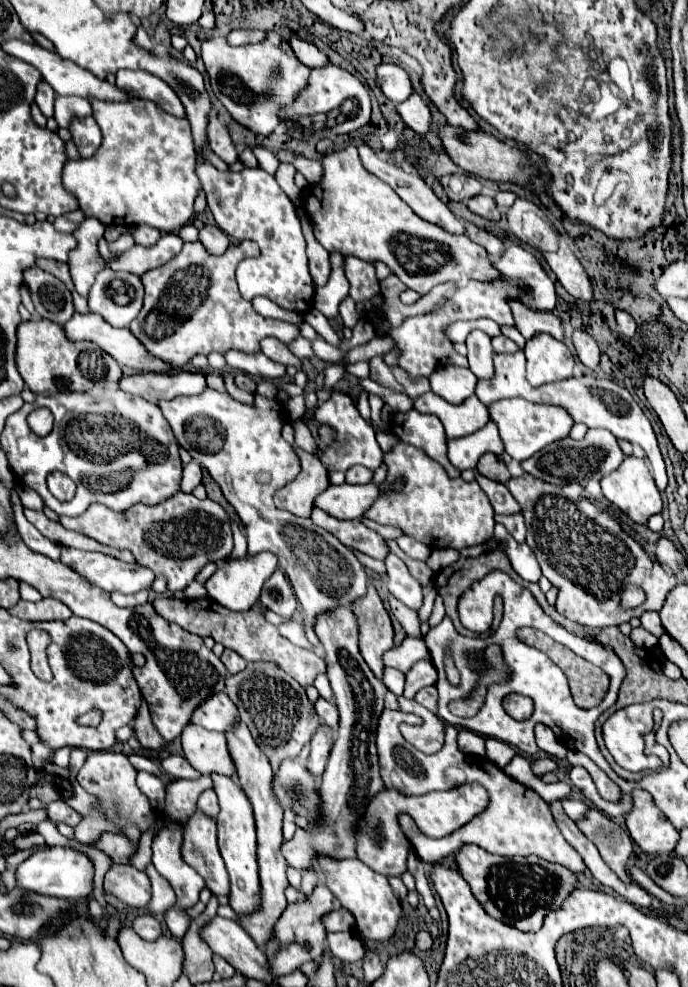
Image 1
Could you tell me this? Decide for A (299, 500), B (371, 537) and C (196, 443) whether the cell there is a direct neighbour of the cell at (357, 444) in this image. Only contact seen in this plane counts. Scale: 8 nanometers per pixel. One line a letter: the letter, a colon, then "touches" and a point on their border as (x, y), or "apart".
A: touches (323, 464)
B: apart
C: apart

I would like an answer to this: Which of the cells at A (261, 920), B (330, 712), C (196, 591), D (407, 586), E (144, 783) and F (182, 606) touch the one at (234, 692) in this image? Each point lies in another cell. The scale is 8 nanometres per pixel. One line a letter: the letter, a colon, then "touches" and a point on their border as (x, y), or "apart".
A: touches (258, 745)
B: touches (316, 714)
C: apart
D: apart
E: apart
F: touches (281, 669)

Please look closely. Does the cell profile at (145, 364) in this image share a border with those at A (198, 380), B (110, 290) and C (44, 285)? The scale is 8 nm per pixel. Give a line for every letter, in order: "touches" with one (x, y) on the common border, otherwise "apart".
A: touches (150, 371)
B: touches (106, 320)
C: touches (69, 318)

